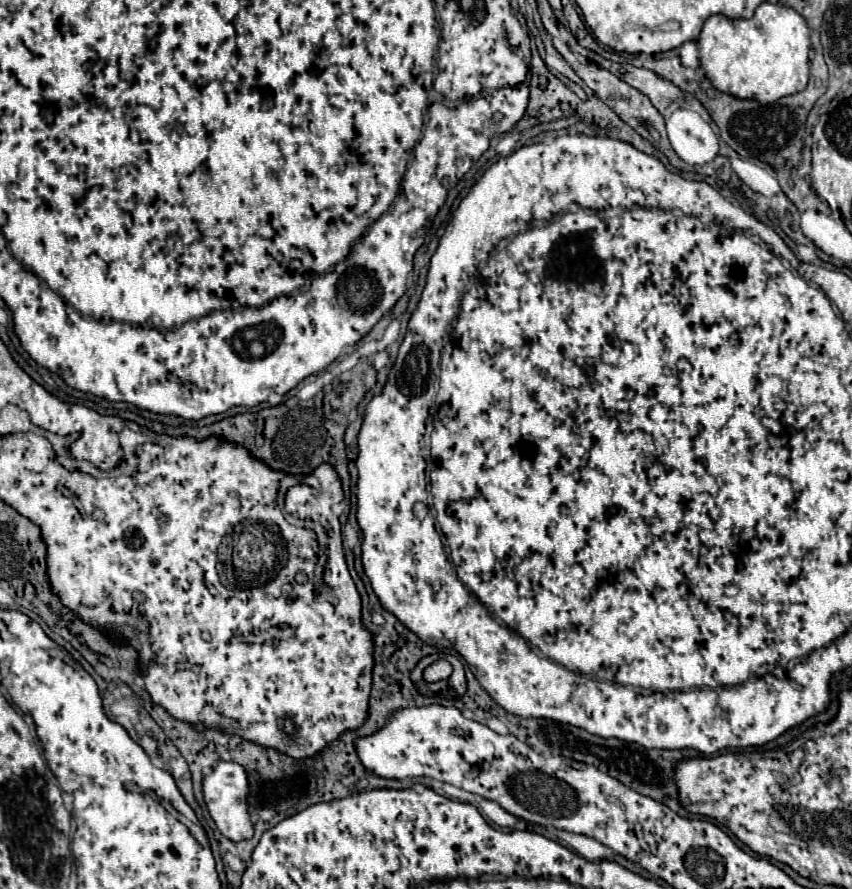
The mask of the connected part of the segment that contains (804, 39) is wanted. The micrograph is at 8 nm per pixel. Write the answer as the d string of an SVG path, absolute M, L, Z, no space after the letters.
M761 3L751 19L727 19L713 15L705 21L697 39L701 69L715 89L739 99L773 103L803 91L809 81L809 27L791 7Z

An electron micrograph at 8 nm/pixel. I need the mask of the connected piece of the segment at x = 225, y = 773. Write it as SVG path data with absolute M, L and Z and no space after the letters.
M219 761L213 773L203 779L203 793L205 793L205 803L209 807L209 813L217 829L221 831L221 835L231 841L251 839L255 831L255 827L251 827L251 815L247 815L247 791L251 791L247 771L239 763Z

